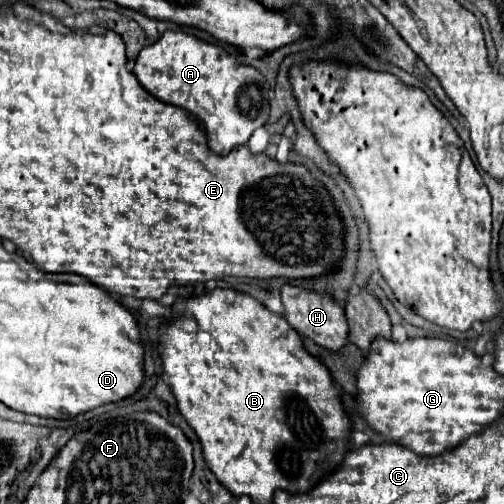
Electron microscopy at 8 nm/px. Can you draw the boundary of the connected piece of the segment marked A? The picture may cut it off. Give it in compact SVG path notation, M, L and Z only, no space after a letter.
M166 30L160 36L160 40L142 48L142 52L136 58L134 74L136 74L138 82L160 102L184 108L184 110L192 112L194 116L202 118L202 122L206 124L206 130L208 130L208 142L220 154L230 152L238 144L246 144L248 138L252 136L252 132L260 126L264 126L268 120L270 104L268 104L268 96L266 96L266 92L268 92L266 86L270 86L270 84L266 82L266 78L256 68L238 64L238 60L234 56L226 54L222 48L202 42L196 36L190 36L182 30Z

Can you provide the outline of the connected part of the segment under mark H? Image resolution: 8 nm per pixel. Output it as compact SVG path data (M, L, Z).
M286 284L282 288L282 304L286 308L284 318L290 322L290 326L310 338L312 342L316 342L318 346L326 348L328 352L340 352L346 344L348 344L348 324L346 324L346 316L342 312L342 308L330 298L330 296L320 296L320 294L312 294L306 292L298 286Z

